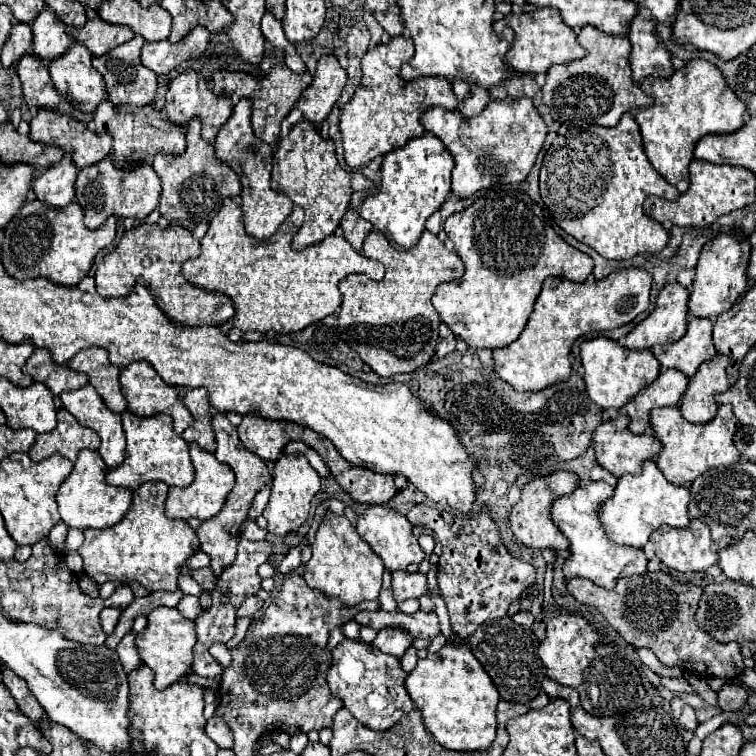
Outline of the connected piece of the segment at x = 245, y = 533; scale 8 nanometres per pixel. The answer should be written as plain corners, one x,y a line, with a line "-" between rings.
246,519
240,529
240,537
249,541
261,541
265,540
267,535
267,529
260,528
255,521

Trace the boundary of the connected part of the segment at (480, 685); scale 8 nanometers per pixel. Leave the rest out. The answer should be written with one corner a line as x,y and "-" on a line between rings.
445,645
445,651
439,655
419,659
417,667
409,673
405,687
423,713
425,727
431,729
433,739
439,745
451,751
479,751
491,747
497,729
495,709
499,693
467,645

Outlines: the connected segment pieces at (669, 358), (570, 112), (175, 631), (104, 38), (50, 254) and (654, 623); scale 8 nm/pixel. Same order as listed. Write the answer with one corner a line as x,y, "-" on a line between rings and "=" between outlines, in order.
691,319
687,333
677,343
653,347
651,353
657,357
663,371
677,369
687,377
693,377
699,365
713,357
711,327
709,319
=
585,25
579,33
579,43
585,45
589,55
565,65
553,65
547,71
547,83
543,85
543,103
551,109
551,115
557,123
577,129
583,129
585,125
615,127
625,111
649,107
653,103
653,97
645,95
631,79
631,43
627,37
609,35
597,27
=
157,607
149,613
149,625
143,633
137,635
135,643
137,643
143,663
147,667
151,667
155,673
153,685
157,689
167,689
169,685
183,679
191,671
195,641
197,641
197,637
195,637
195,629
193,629
193,621
183,617
177,609
=
87,9
87,23
83,27
69,27
69,35
81,41
93,55
109,53
117,45
133,39
133,29
125,25
113,25
99,17
95,9
=
39,199
29,201
21,207
17,217
5,227
5,243
1,249
1,259
9,275
13,277
37,277
45,275
47,279
59,285
77,285
91,269
97,253
115,239
117,217
109,219
99,229
87,229
83,223
83,209
77,203
67,207
51,207
=
647,571
643,575
621,577
613,589
601,589
589,579
567,579
567,591
585,605
593,605
607,623
631,645
651,649
665,667
695,671
707,679
739,677
745,669
737,643
717,643
705,635
695,623
695,611
701,587
683,583
665,571

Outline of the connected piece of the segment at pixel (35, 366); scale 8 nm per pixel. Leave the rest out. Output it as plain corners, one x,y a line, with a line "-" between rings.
35,349
25,363
25,373
29,373
35,381
45,383
53,395
61,395
63,391
73,391
89,383
89,377
85,373
55,363
49,349

